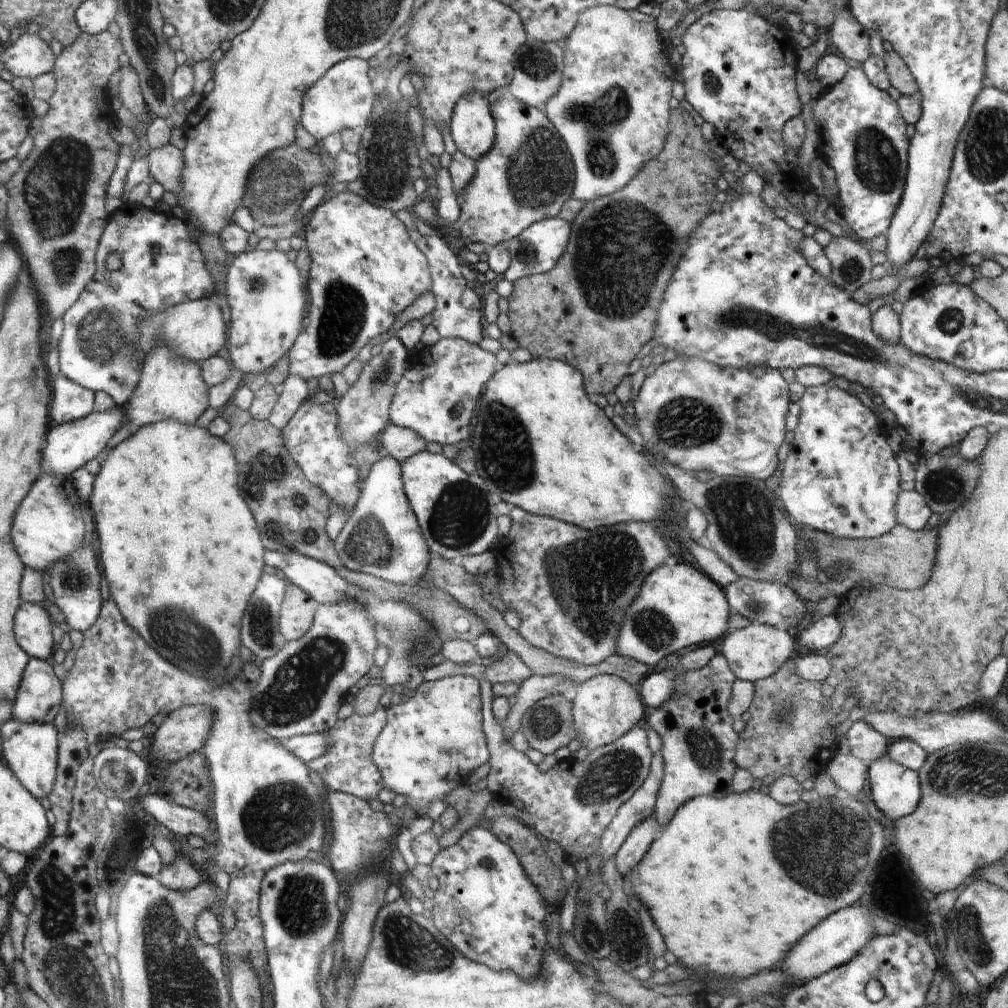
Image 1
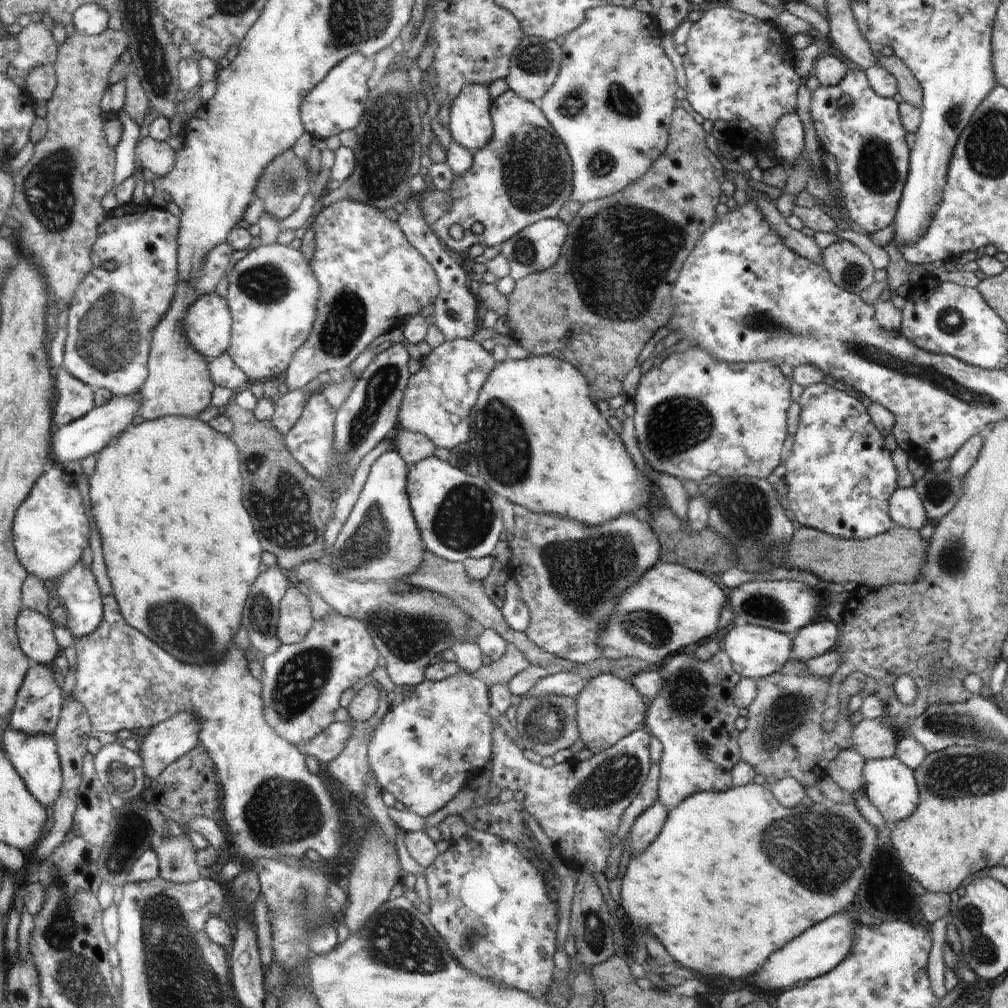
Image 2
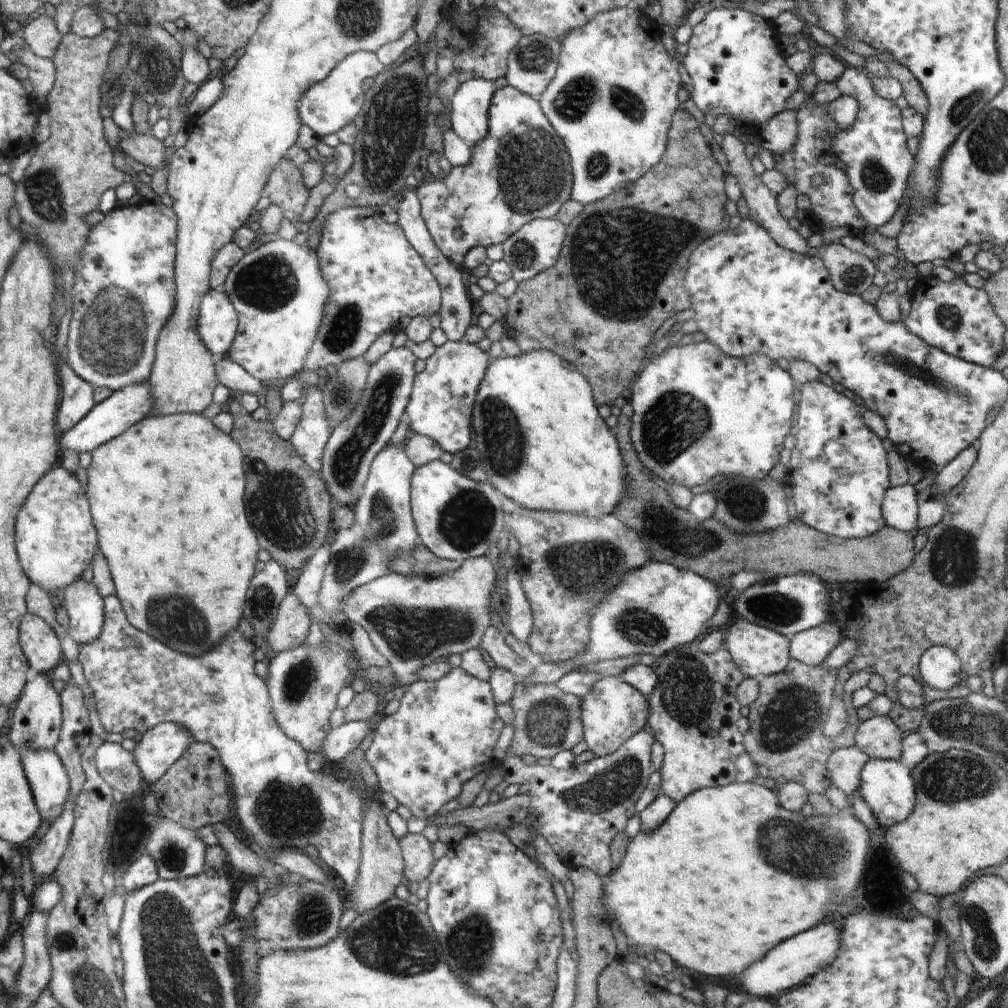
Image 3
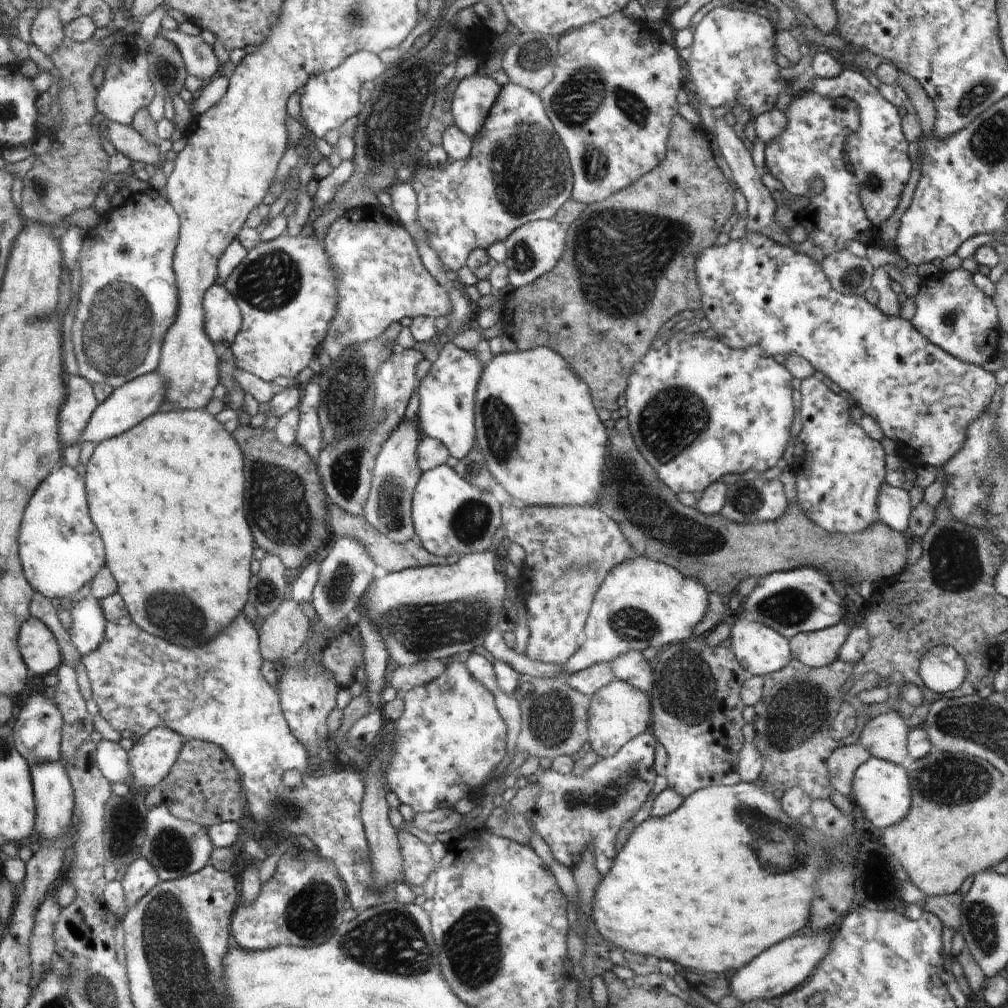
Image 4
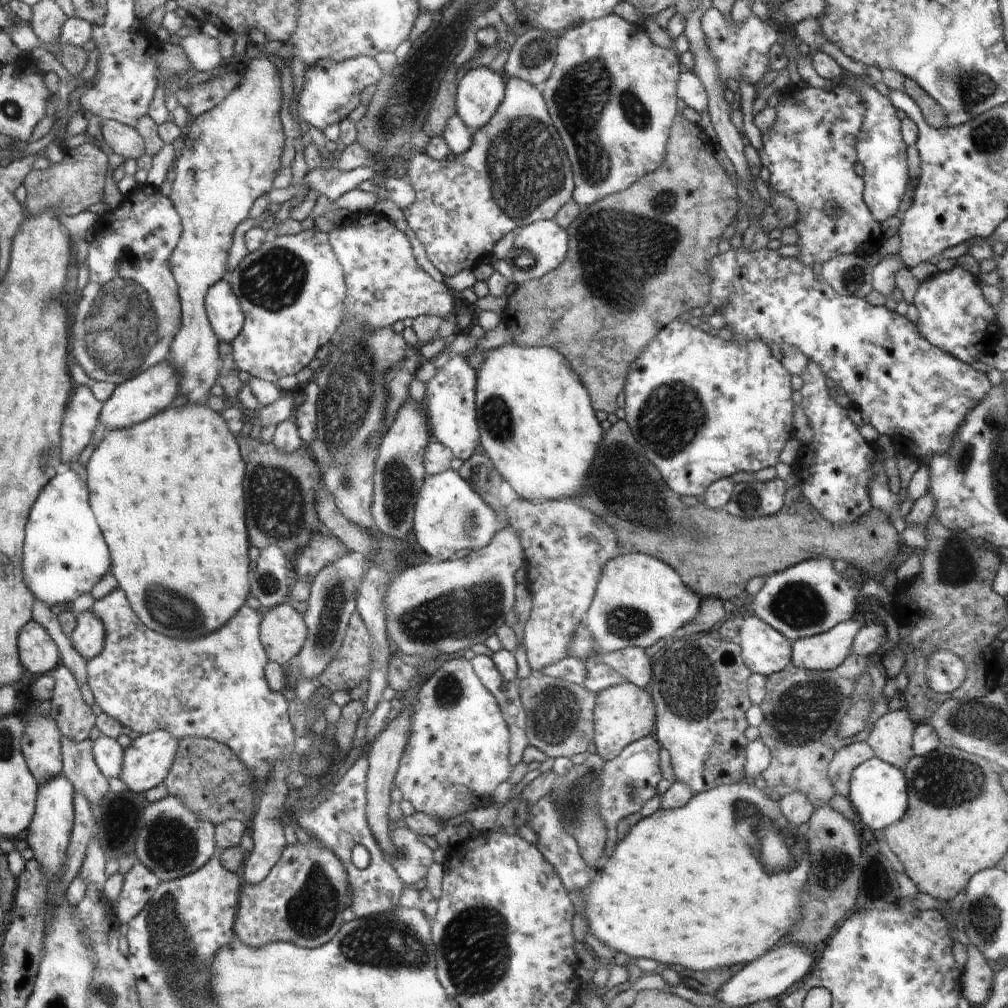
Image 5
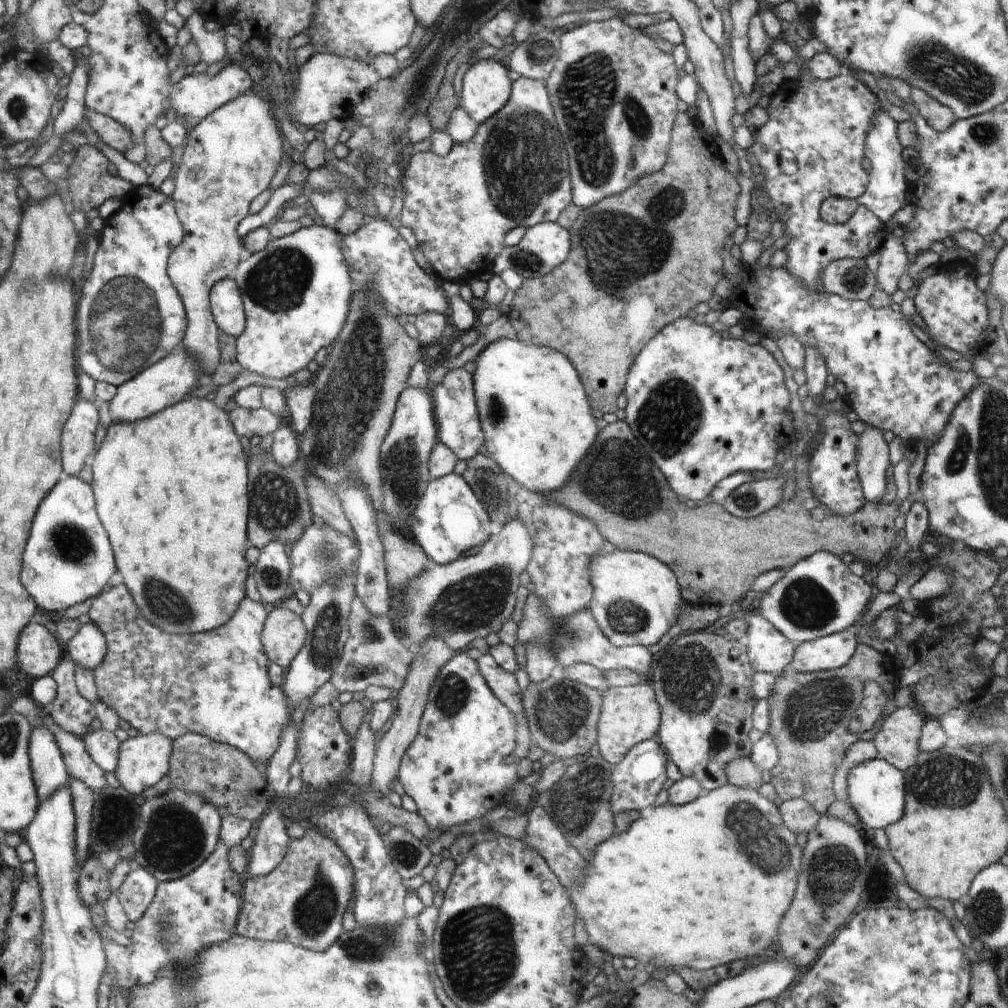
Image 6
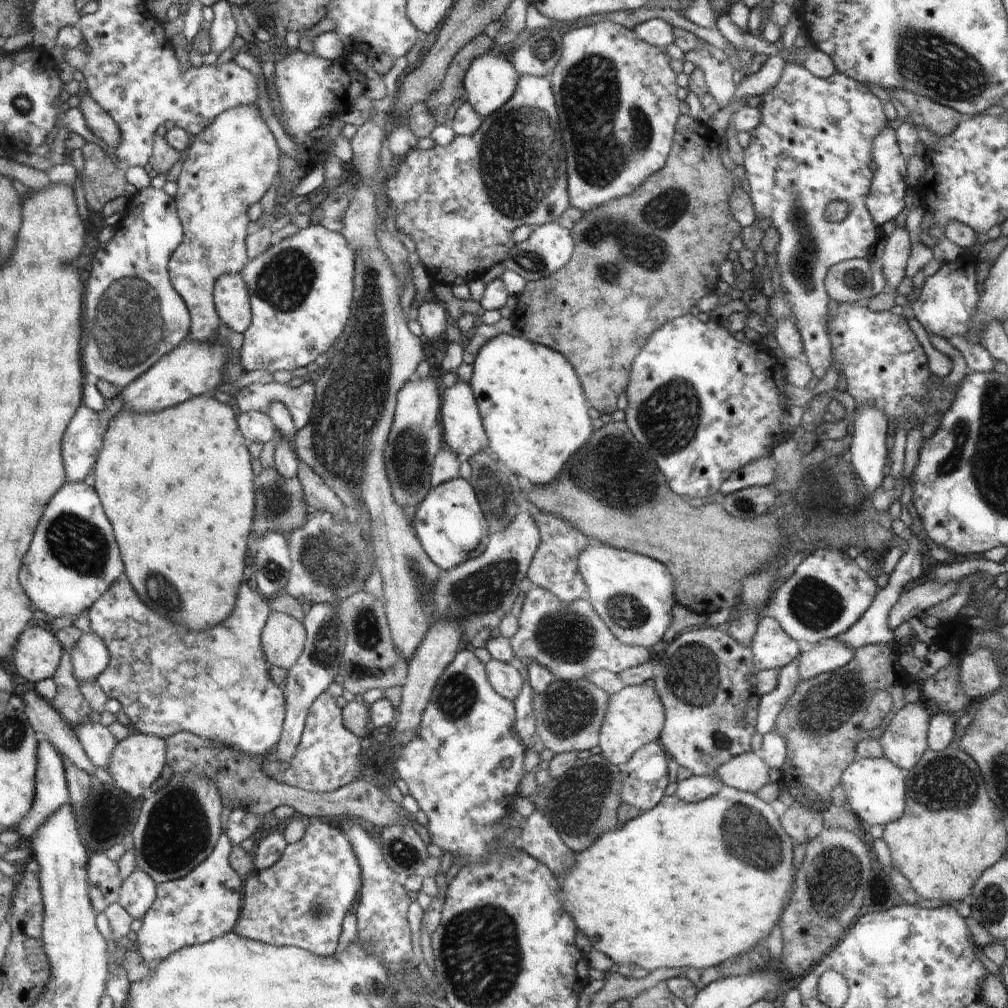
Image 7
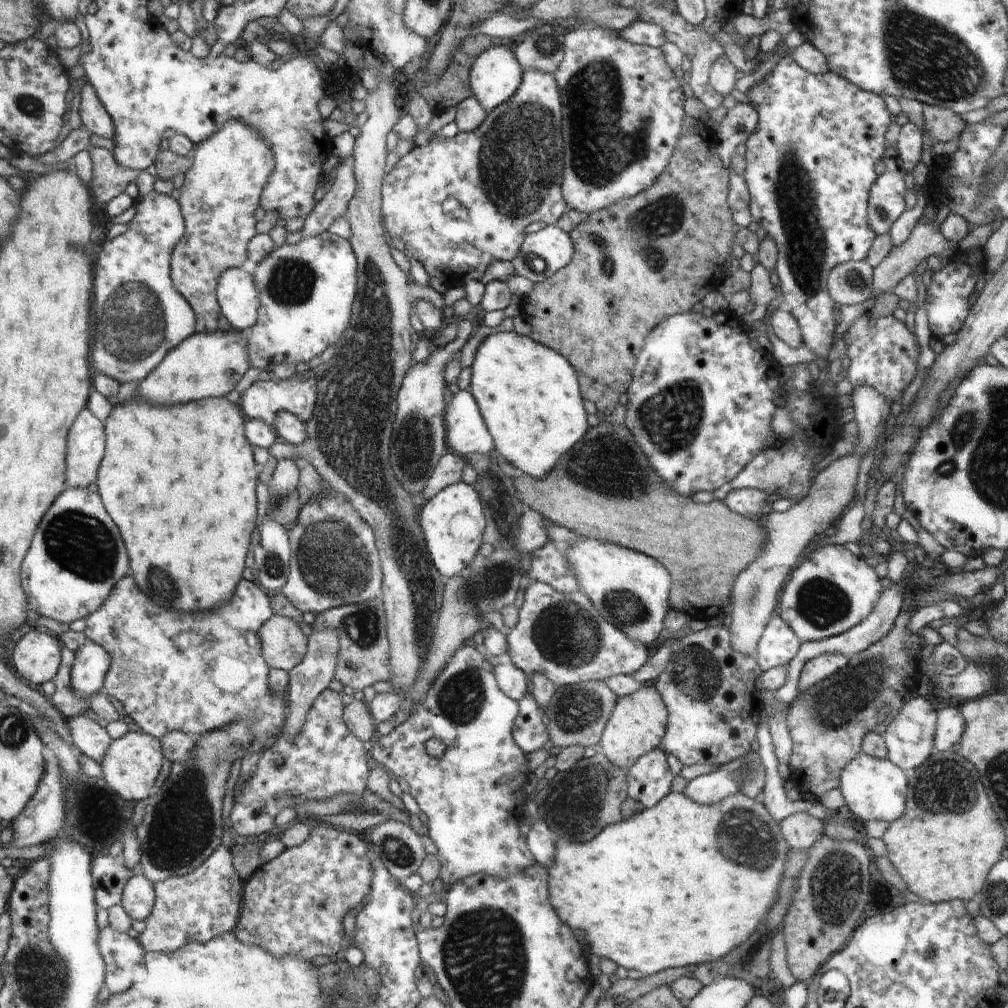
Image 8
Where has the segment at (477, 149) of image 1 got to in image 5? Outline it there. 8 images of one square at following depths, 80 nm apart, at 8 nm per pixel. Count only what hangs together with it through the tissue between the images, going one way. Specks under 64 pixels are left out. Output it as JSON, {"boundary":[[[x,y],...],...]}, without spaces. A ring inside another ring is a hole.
{"boundary":[[[486,66],[470,68],[458,77],[456,115],[470,131],[483,127],[495,116],[505,100],[506,79]]]}

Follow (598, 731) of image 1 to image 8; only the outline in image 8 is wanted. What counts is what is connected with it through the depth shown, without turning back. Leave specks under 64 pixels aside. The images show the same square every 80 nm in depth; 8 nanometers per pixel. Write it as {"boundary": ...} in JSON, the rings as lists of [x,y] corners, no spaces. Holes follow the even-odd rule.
{"boundary":[[[654,684],[643,685],[632,696],[622,696],[616,702],[614,713],[603,731],[602,745],[603,754],[620,769],[628,770],[635,765],[644,754],[651,753],[660,740],[664,737],[666,728],[666,708],[662,706],[662,696],[656,691]]]}

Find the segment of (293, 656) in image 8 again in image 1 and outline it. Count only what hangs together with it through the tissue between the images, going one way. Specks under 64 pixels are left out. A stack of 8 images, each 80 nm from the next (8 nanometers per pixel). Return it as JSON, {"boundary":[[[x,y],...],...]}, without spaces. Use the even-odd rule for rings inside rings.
{"boundary":[[[287,582],[279,614],[281,637],[287,643],[304,637],[310,630],[314,616],[314,600],[307,591]]]}

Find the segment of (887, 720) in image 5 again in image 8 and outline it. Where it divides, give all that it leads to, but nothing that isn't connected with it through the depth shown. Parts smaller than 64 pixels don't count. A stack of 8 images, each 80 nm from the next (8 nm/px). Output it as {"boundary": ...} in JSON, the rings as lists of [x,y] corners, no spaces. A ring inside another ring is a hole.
{"boundary":[[[917,696],[909,699],[883,735],[887,759],[904,772],[918,768],[934,753],[937,732],[938,710],[926,698]]]}

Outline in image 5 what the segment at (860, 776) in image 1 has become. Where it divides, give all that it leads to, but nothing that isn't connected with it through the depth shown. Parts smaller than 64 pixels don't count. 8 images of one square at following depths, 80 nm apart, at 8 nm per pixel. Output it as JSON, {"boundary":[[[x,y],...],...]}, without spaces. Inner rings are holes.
{"boundary":[[[866,742],[852,743],[840,749],[830,764],[830,778],[835,783],[838,795],[848,798],[849,780],[852,771],[865,760],[875,756],[873,748]]]}

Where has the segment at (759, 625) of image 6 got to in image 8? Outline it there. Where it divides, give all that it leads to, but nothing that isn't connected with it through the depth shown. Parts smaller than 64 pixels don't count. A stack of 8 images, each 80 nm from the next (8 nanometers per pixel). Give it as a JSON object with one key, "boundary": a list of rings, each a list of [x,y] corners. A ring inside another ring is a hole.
{"boundary":[[[774,614],[759,642],[756,663],[762,672],[788,665],[798,656],[802,640],[779,615]]]}

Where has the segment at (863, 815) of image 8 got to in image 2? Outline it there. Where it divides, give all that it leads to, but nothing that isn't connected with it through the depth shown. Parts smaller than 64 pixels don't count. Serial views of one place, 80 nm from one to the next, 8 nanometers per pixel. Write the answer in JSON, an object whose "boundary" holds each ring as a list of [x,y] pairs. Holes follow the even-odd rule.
{"boundary":[[[867,759],[865,762],[865,792],[889,825],[911,816],[919,806],[919,785],[915,771],[900,759]]]}

